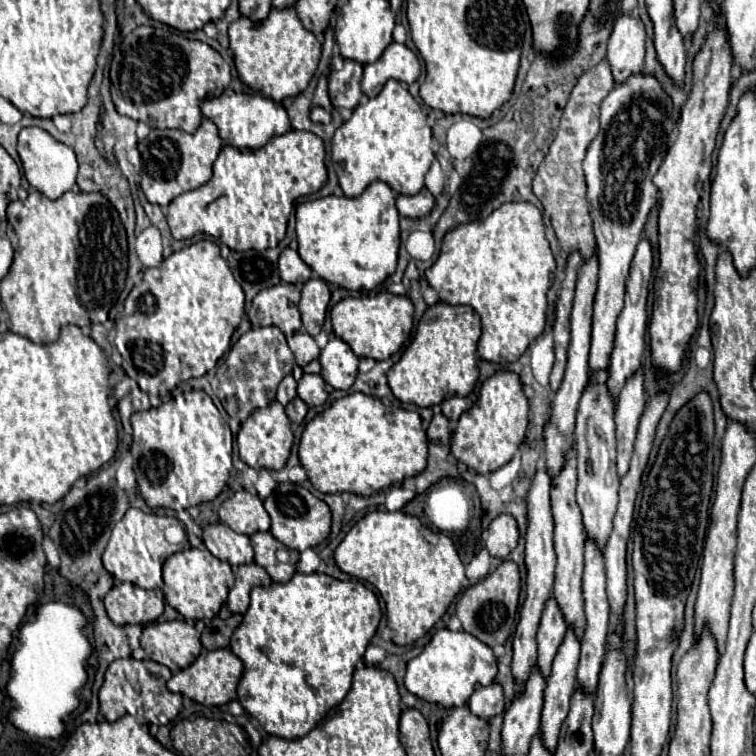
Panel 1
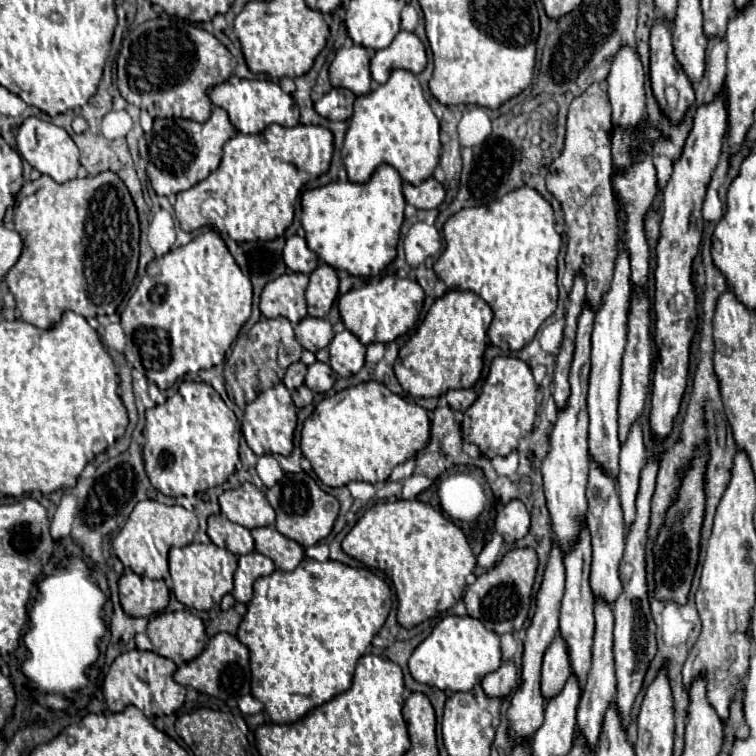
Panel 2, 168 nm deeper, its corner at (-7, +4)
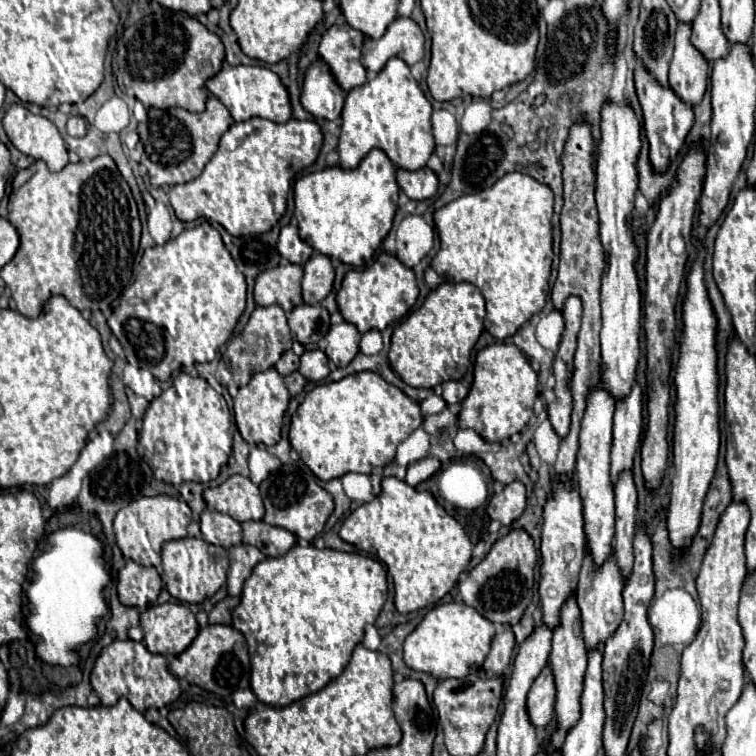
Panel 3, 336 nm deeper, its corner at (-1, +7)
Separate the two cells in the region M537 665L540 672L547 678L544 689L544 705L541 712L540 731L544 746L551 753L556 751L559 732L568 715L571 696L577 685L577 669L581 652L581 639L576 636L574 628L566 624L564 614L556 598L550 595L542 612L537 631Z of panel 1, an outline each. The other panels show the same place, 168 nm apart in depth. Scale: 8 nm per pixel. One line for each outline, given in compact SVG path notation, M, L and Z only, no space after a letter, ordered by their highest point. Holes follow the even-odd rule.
M550 595L542 612L537 631L537 665L545 678L550 676L551 666L567 630L566 619L556 598Z
M567 625L564 640L556 651L554 661L551 666L550 676L547 678L547 686L544 689L544 705L541 712L540 731L544 740L544 746L551 753L556 751L559 732L562 724L568 715L571 696L577 685L577 669L581 652L581 639L576 636L574 628Z

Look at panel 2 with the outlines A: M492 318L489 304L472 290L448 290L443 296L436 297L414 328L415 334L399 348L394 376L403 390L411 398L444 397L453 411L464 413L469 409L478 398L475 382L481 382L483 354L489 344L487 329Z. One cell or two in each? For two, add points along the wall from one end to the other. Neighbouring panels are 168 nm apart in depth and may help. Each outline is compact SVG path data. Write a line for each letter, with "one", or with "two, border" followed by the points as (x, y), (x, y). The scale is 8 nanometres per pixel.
A: two, border (474, 388), (452, 388), (444, 396)

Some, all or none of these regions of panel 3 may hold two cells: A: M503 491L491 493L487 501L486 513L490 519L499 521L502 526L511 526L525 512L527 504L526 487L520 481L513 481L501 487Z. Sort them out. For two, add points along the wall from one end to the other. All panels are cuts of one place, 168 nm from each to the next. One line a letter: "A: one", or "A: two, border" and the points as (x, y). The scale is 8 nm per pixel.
A: one

